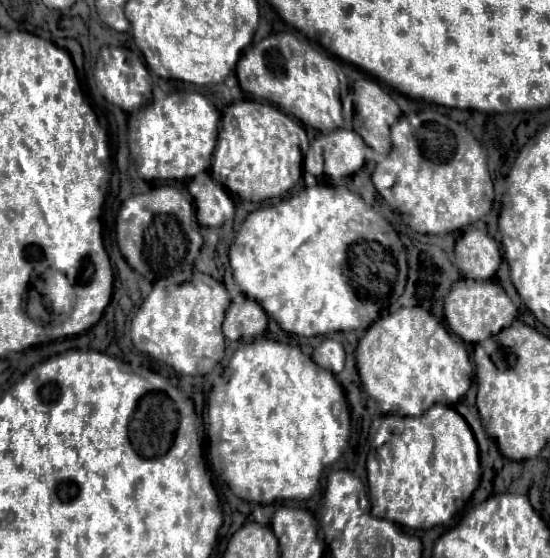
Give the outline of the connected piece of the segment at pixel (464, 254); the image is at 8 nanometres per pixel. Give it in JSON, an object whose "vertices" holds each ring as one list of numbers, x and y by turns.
{"vertices":[[480,229,464,231,456,243,456,267,472,279,492,279,500,261,502,257,496,241]]}

